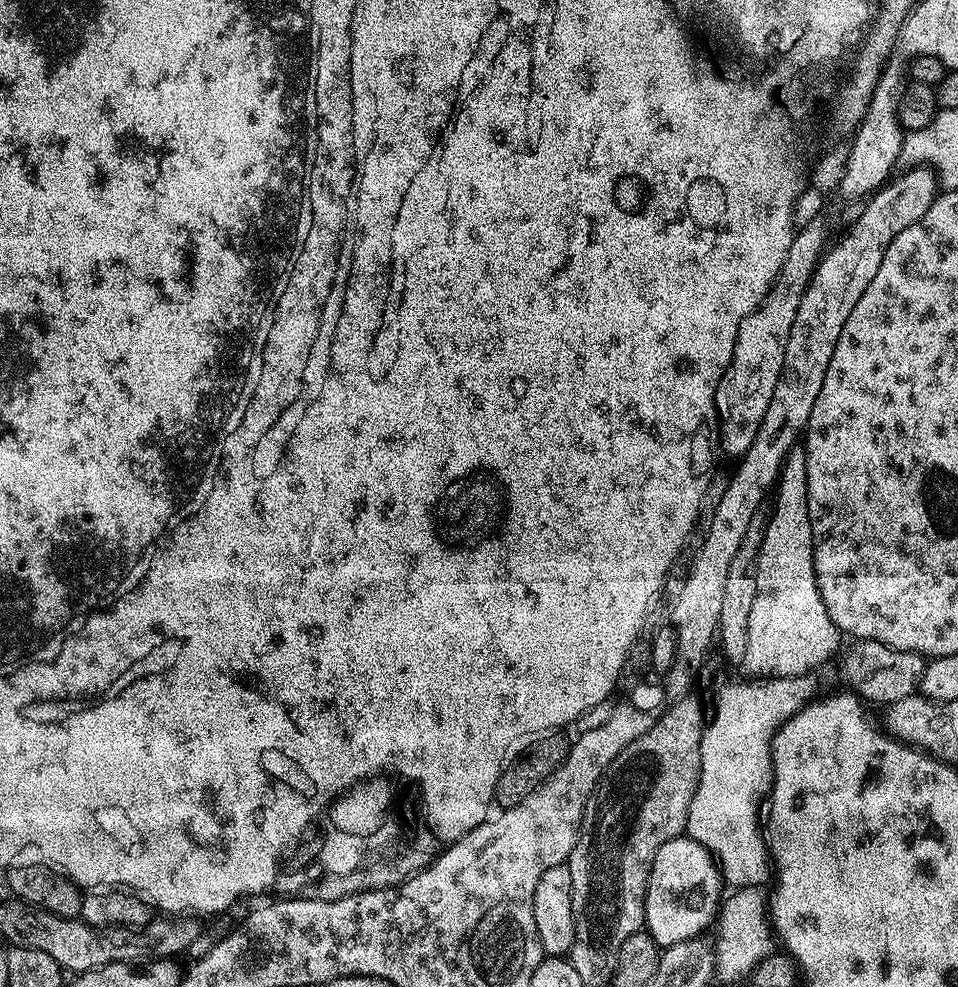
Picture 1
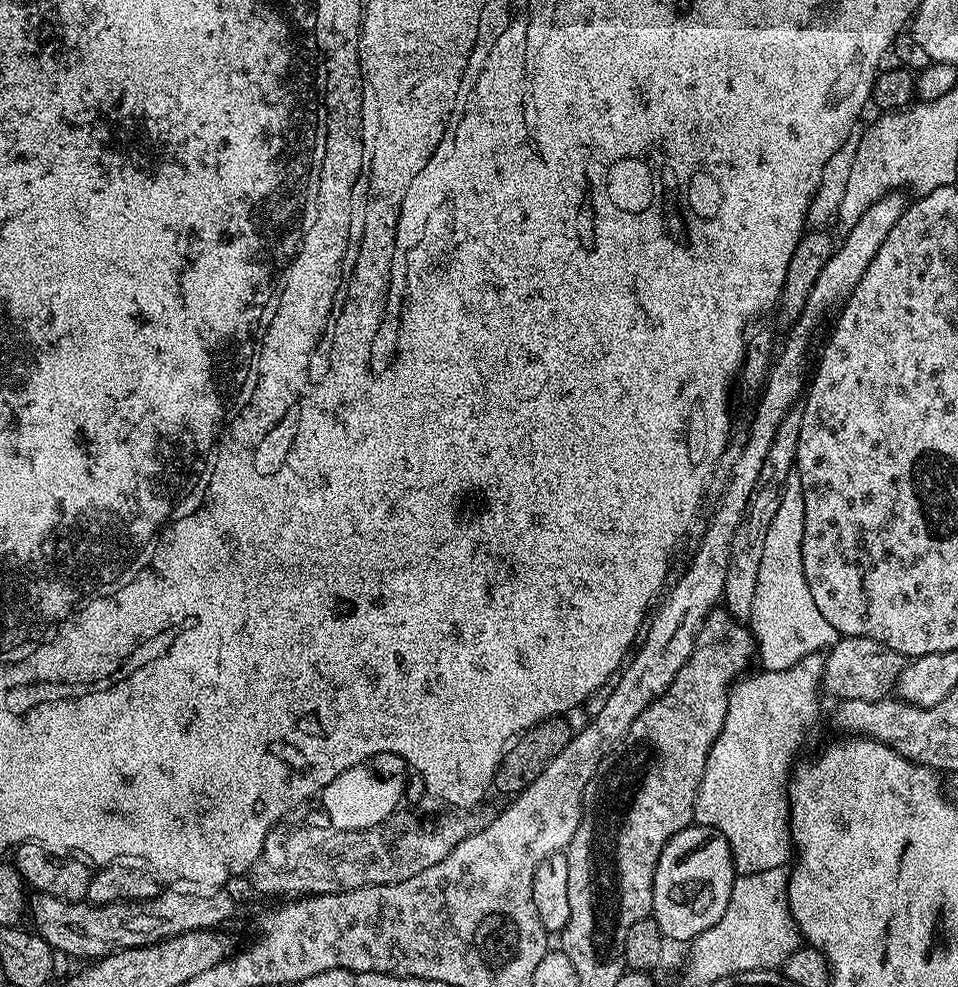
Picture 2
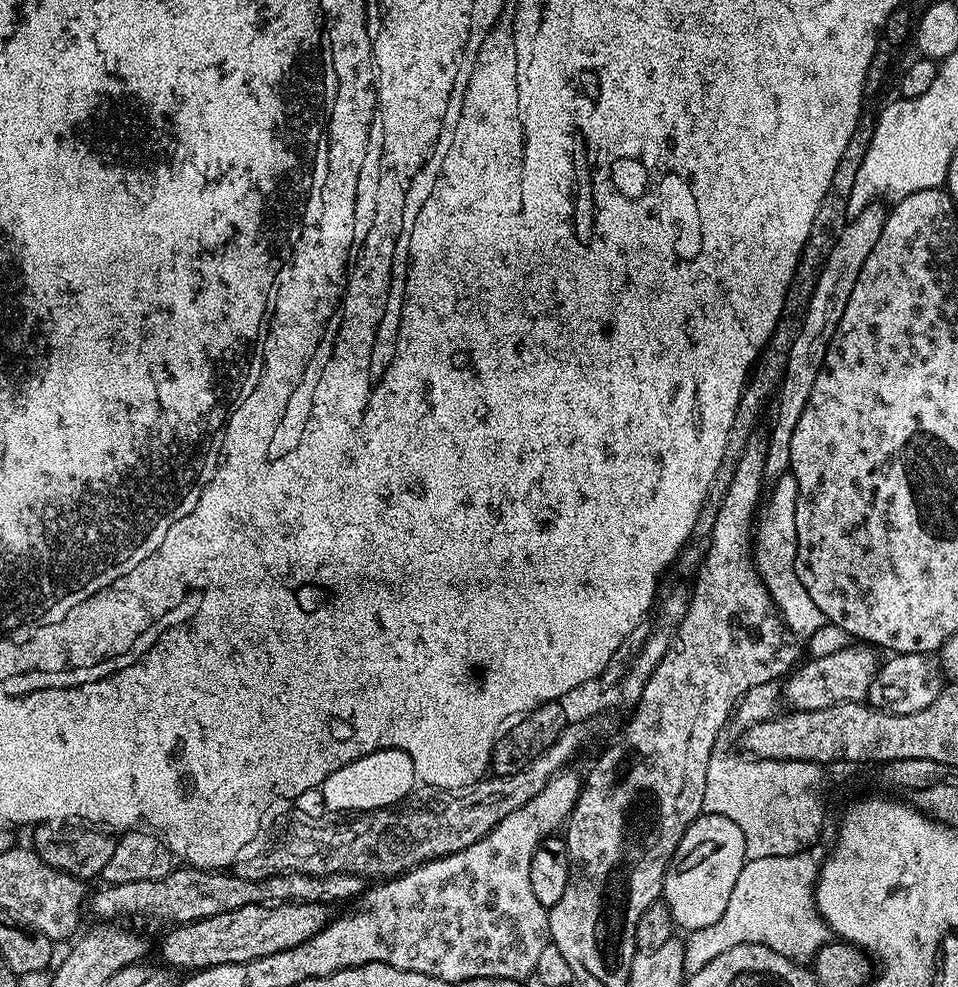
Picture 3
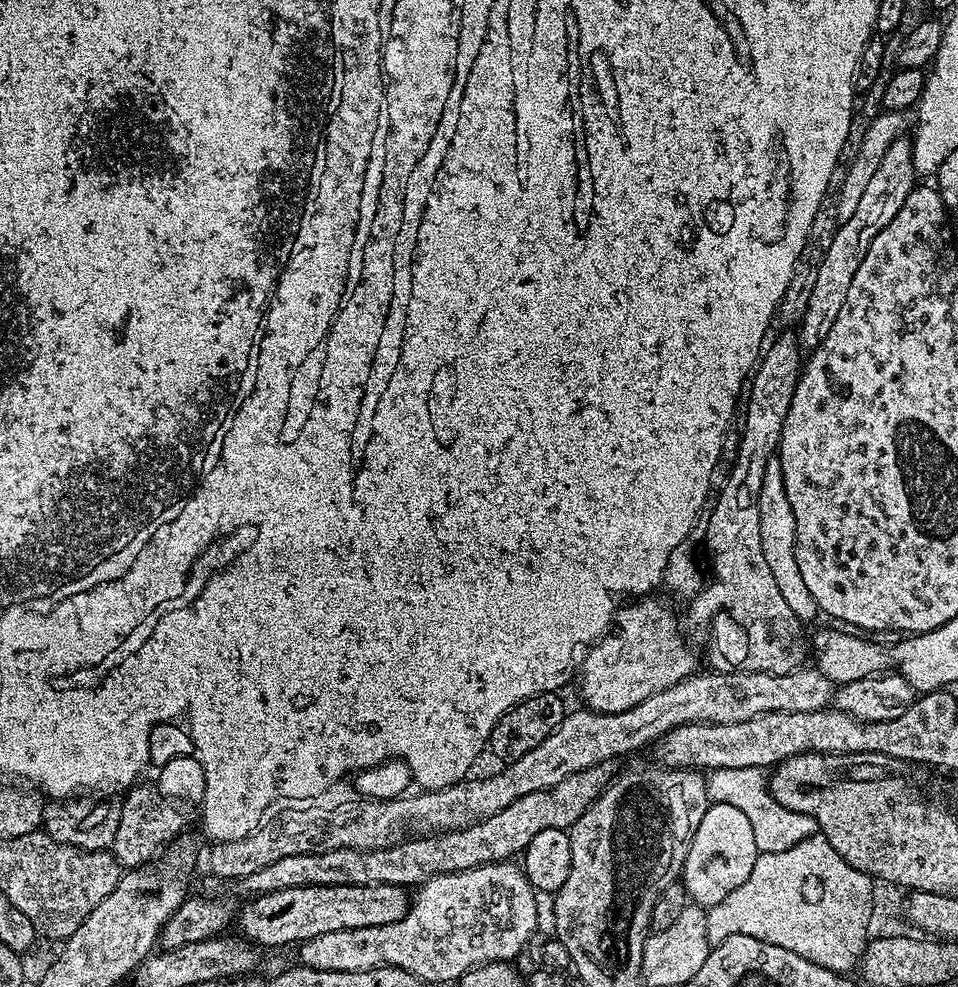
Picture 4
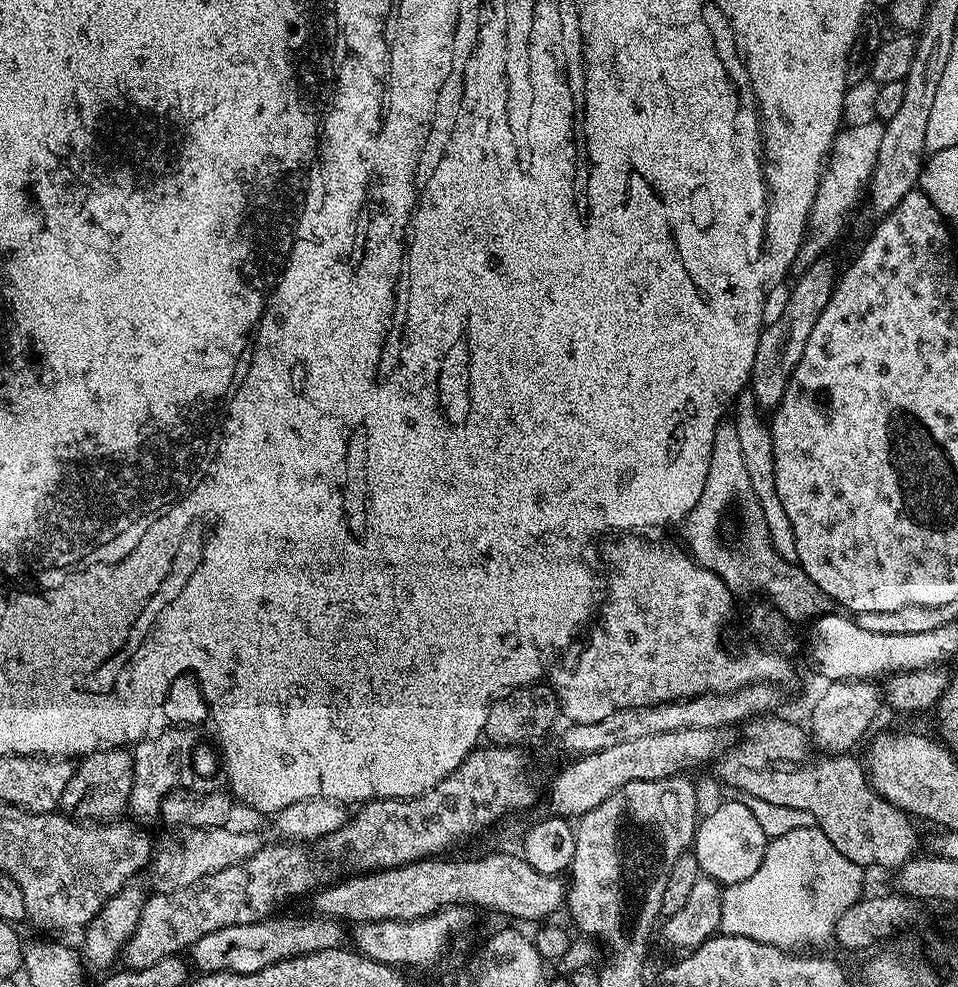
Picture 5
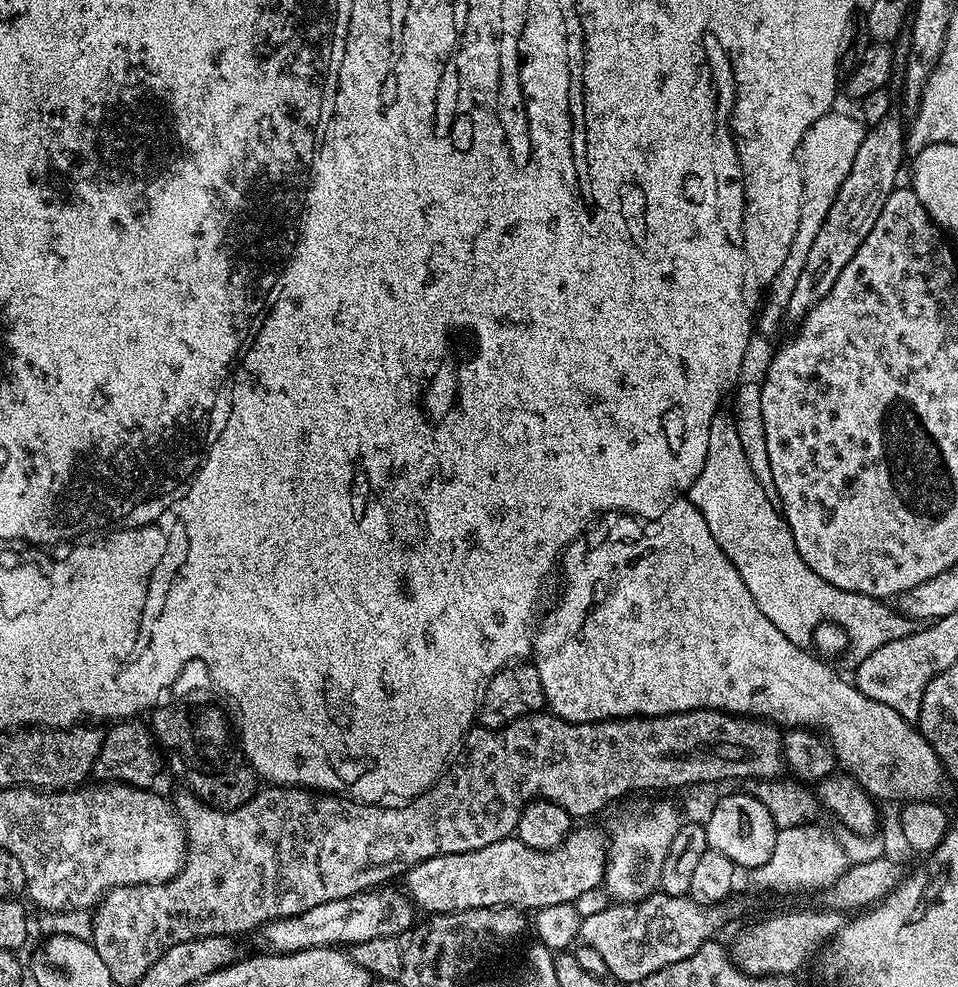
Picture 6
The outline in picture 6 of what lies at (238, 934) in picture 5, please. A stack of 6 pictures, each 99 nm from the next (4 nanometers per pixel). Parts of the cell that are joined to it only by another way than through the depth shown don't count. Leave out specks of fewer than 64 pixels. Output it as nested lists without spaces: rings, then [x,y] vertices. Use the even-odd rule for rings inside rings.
[[[377,886],[369,888],[367,892],[356,892],[353,896],[338,898],[334,902],[322,902],[322,906],[314,906],[297,916],[285,920],[272,920],[259,929],[260,940],[267,951],[272,954],[286,952],[301,952],[311,948],[335,948],[337,946],[351,946],[358,942],[370,942],[370,938],[386,938],[407,932],[418,920],[418,912],[412,901],[399,887]]]

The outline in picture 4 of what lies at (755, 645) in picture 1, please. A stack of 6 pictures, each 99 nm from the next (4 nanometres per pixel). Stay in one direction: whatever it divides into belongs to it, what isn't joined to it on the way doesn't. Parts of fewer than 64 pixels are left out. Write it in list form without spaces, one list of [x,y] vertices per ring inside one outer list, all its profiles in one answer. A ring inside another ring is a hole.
[[[779,455],[772,456],[766,462],[766,472],[762,474],[762,494],[758,494],[758,534],[762,538],[762,554],[774,574],[774,582],[778,582],[782,598],[786,598],[790,610],[794,610],[800,620],[811,622],[818,616],[818,609],[814,594],[810,594],[802,574],[798,574],[794,510],[790,510],[790,498],[786,498],[786,482],[782,482]]]

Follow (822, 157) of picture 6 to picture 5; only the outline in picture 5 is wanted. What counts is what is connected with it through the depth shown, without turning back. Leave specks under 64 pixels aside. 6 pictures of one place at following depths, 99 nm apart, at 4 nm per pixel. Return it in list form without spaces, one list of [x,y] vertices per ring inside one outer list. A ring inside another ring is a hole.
[[[871,123],[856,124],[853,128],[845,127],[836,134],[836,140],[832,143],[814,194],[814,202],[808,215],[808,231],[805,232],[804,240],[800,243],[800,249],[792,263],[797,273],[806,271],[814,261],[821,259],[827,253],[824,251],[835,242],[848,214],[856,204],[856,199],[859,196],[861,199],[865,191],[878,158],[878,142],[882,131],[879,123]]]

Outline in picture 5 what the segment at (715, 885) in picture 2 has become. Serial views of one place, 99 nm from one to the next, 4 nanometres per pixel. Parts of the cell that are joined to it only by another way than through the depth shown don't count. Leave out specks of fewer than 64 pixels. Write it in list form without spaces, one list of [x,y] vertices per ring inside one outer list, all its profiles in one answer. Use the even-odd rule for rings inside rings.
[[[736,799],[718,805],[705,820],[703,817],[696,825],[694,851],[700,871],[721,886],[750,878],[758,870],[770,841],[762,826],[758,826],[758,818],[754,818],[754,814],[750,814],[744,805],[743,799]]]

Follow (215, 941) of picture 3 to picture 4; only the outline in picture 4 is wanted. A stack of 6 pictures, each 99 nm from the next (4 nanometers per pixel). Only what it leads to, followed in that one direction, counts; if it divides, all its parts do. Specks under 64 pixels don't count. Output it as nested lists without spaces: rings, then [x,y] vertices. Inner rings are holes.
[[[311,884],[305,888],[283,888],[282,890],[274,890],[273,892],[262,892],[251,897],[252,900],[245,906],[241,912],[238,912],[238,924],[240,920],[239,935],[245,940],[249,940],[252,944],[259,946],[261,949],[267,948],[284,948],[287,944],[299,946],[309,940],[318,938],[322,934],[334,934],[338,930],[358,930],[359,928],[369,928],[370,926],[386,926],[390,922],[398,922],[408,912],[410,903],[409,889],[402,886],[392,886],[390,884],[379,884],[378,886],[318,886]]]

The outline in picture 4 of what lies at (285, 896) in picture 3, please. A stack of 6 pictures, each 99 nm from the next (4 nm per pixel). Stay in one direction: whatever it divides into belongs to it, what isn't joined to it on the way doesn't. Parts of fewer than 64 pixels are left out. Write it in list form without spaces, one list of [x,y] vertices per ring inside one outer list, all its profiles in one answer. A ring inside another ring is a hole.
[[[611,763],[590,766],[578,774],[570,774],[570,778],[562,778],[558,786],[550,786],[546,790],[534,790],[534,794],[526,794],[526,798],[518,798],[518,802],[510,802],[506,810],[498,810],[490,818],[478,822],[469,828],[459,828],[454,832],[437,832],[435,834],[420,834],[411,840],[405,838],[399,844],[390,848],[379,848],[373,852],[358,850],[357,848],[335,848],[325,852],[311,852],[310,854],[286,854],[286,858],[278,858],[278,862],[270,862],[270,866],[262,866],[254,874],[244,877],[242,887],[248,894],[273,892],[283,888],[305,888],[311,884],[318,886],[378,886],[390,884],[411,889],[413,886],[425,884],[430,878],[441,876],[447,872],[461,872],[471,868],[481,868],[484,864],[498,864],[511,861],[523,853],[526,846],[530,846],[534,834],[541,830],[555,828],[571,829],[573,824],[586,814],[586,810],[604,793],[604,788],[612,781],[614,769]]]

